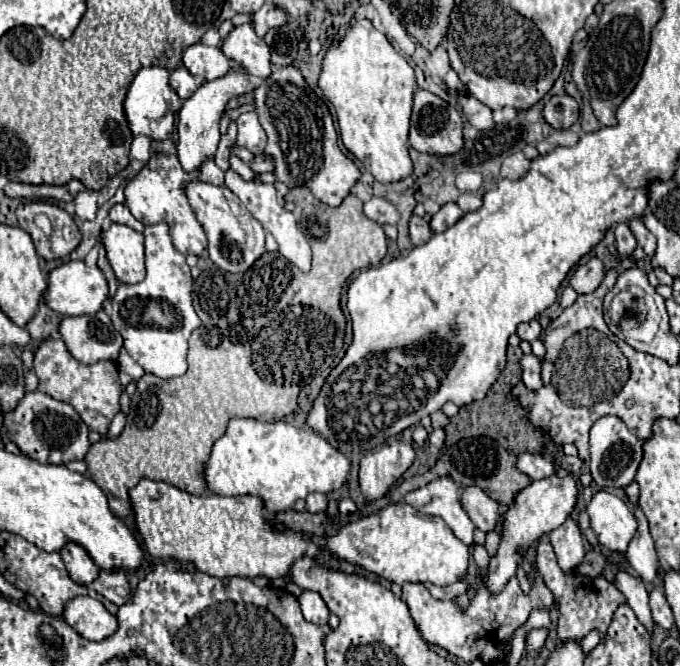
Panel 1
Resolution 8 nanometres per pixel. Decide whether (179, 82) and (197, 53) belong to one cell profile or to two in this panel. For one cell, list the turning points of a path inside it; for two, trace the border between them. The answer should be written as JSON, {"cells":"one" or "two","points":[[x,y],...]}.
{"cells":"two","points":[[180,64],[184,65],[184,68],[186,68],[186,70],[188,70],[188,72],[190,72],[190,74],[192,74],[192,76],[199,81]]}

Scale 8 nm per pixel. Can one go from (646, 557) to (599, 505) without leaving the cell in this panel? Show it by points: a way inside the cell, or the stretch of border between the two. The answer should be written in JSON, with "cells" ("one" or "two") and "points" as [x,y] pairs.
{"cells":"two","points":[[623,496],[629,501],[629,505],[631,505],[634,516],[638,521],[636,534],[630,540],[625,553]]}

